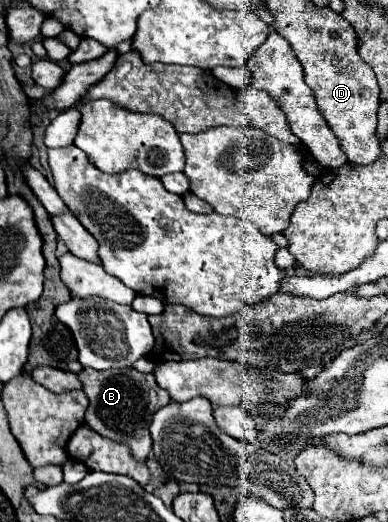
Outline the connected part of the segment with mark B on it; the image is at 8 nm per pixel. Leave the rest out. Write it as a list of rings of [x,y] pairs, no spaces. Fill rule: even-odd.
[[[83,369],[79,373],[83,383],[83,391],[89,397],[89,409],[85,415],[85,423],[97,431],[99,435],[129,445],[133,457],[145,461],[151,451],[151,435],[149,423],[157,409],[171,403],[169,393],[161,389],[151,373],[141,373],[137,369],[109,369],[109,371],[95,371]]]

